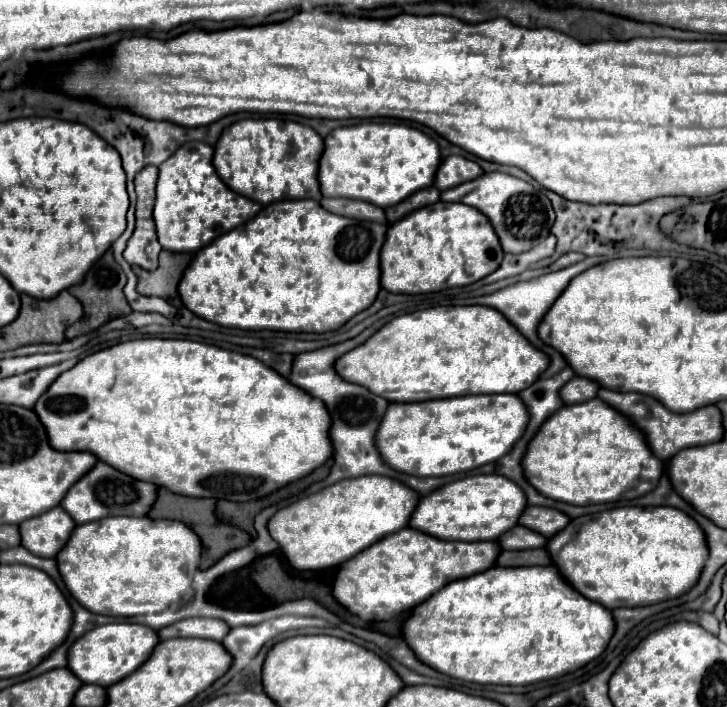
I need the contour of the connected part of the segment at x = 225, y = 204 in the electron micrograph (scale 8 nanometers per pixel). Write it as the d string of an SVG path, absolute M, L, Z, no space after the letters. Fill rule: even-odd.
M186 142L180 146L164 164L160 164L160 176L156 186L156 206L154 206L154 222L158 232L158 242L168 252L198 252L206 244L210 244L214 238L218 238L224 232L230 232L232 228L248 222L252 216L256 216L262 210L262 204L236 194L224 182L218 178L214 166L212 166L212 154L214 148L204 142Z

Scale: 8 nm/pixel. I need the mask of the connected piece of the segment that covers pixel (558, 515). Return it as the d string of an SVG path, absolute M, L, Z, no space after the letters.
M528 506L524 508L524 516L520 516L520 526L538 532L546 538L552 538L556 532L568 524L570 518L554 508L544 508L544 506Z

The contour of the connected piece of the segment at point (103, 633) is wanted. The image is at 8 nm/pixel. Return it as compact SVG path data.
M104 624L82 634L68 650L68 668L84 684L112 686L142 666L158 644L158 634L142 624Z

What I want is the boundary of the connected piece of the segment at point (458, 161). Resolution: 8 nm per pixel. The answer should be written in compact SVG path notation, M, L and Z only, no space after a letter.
M448 156L448 158L442 160L442 164L436 172L434 186L438 190L448 190L448 188L454 188L462 182L474 180L482 174L484 174L482 168L474 160L468 160L464 156Z

